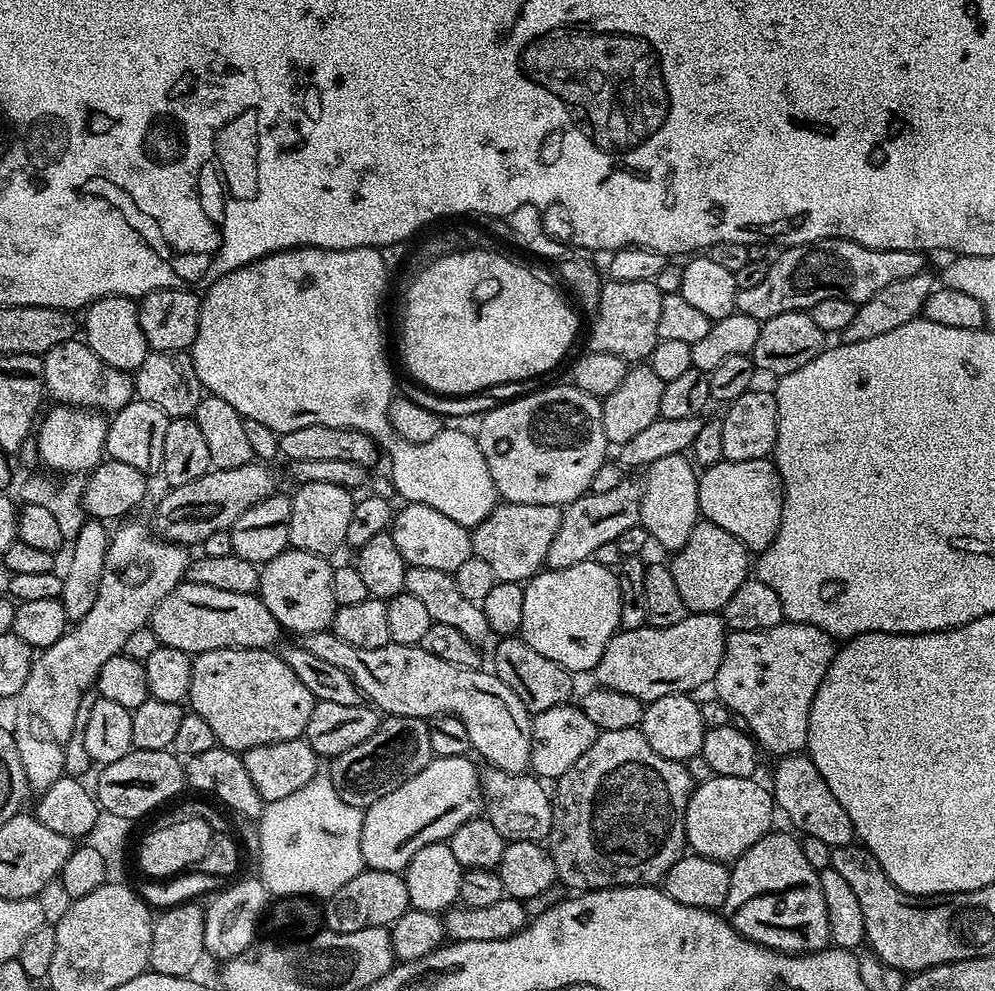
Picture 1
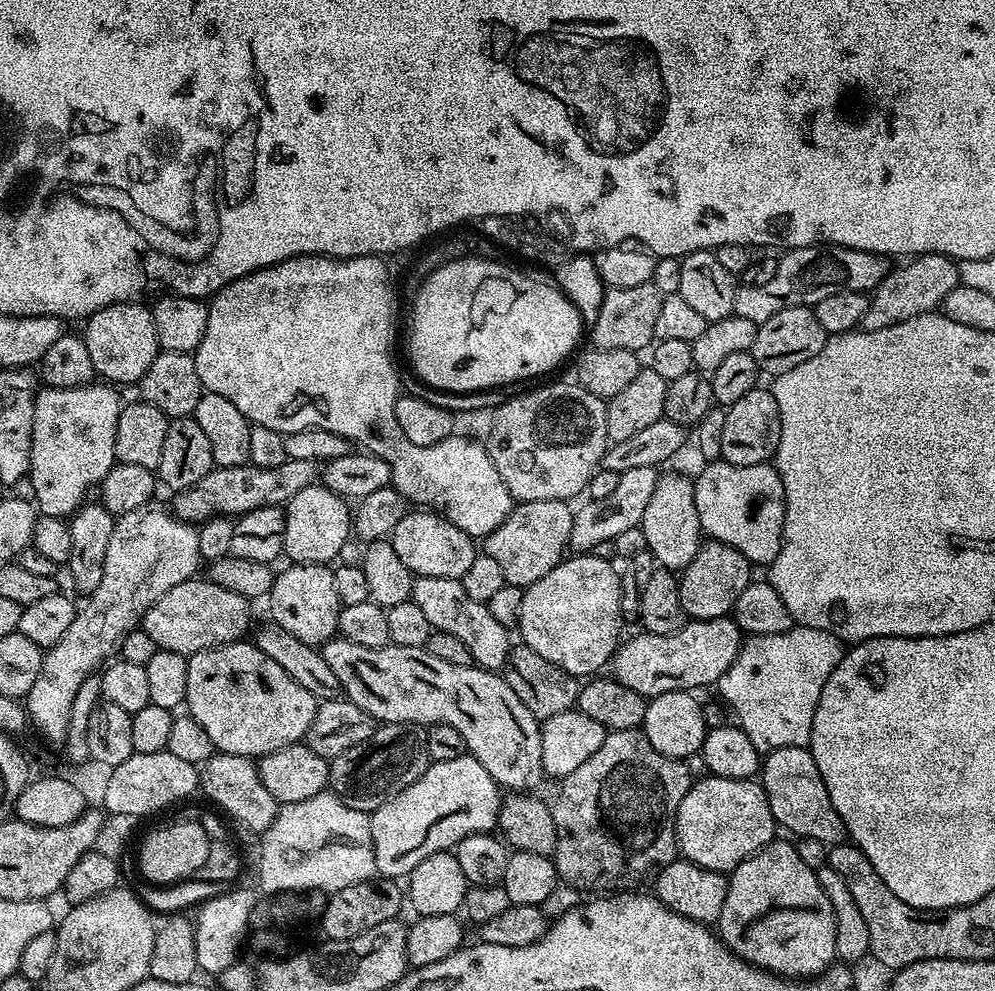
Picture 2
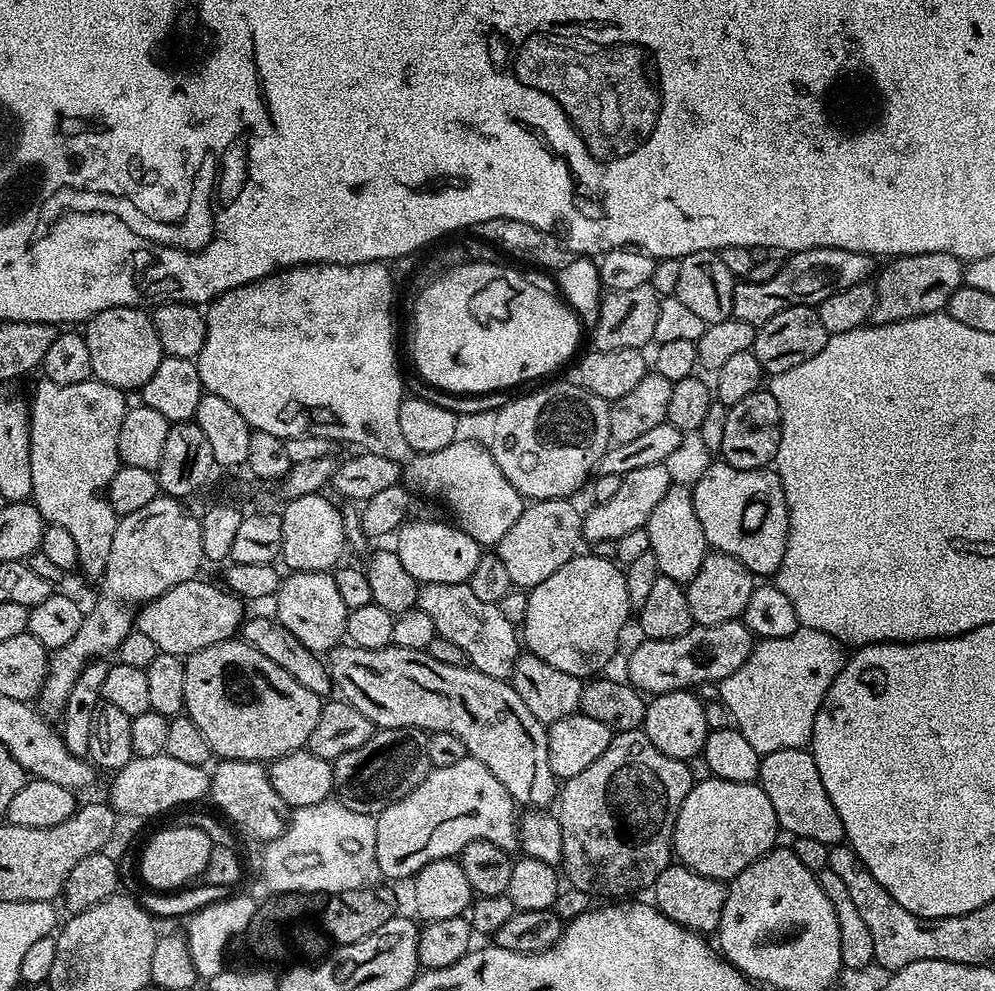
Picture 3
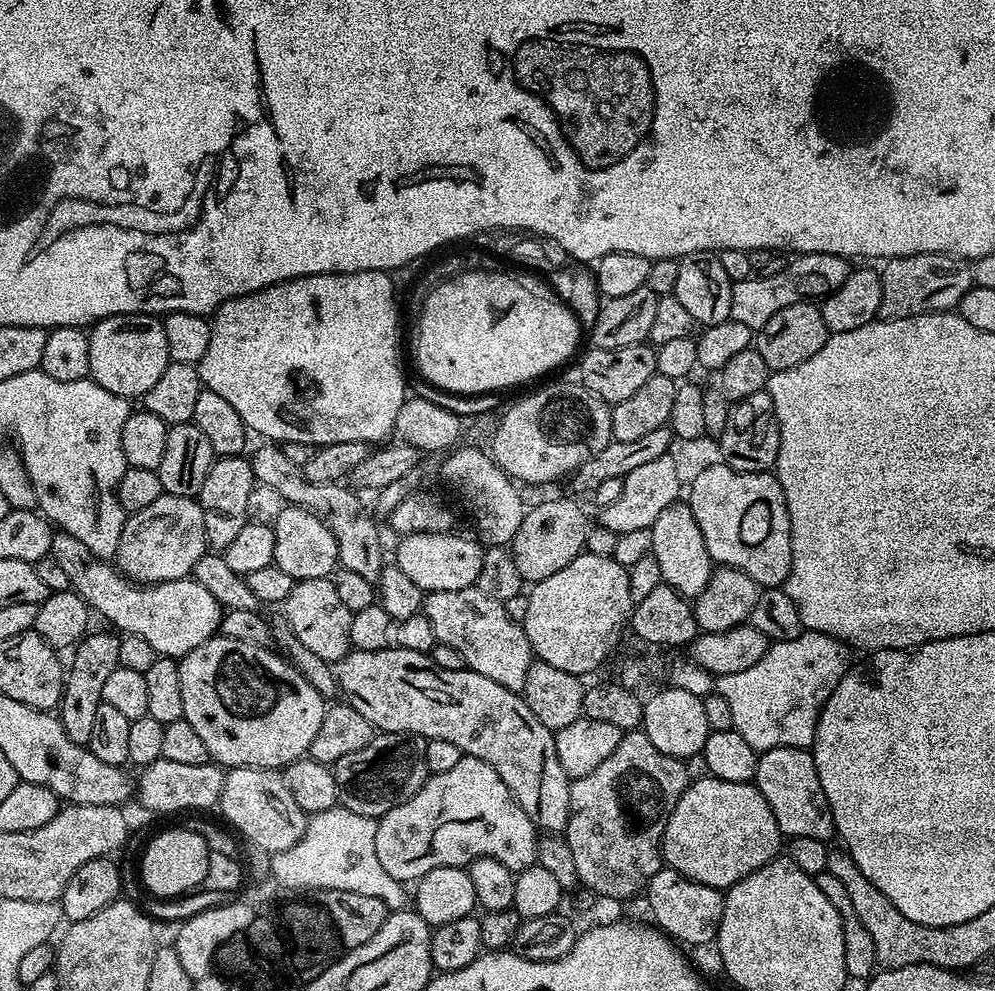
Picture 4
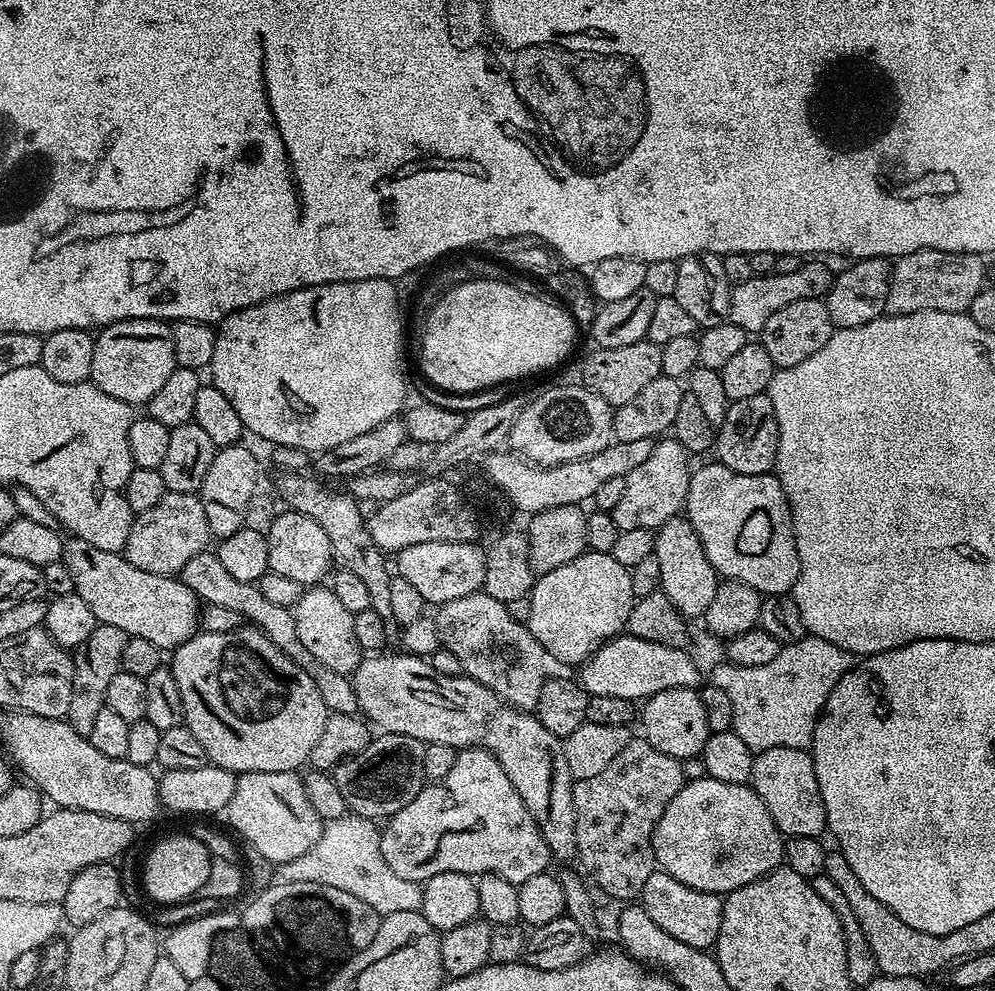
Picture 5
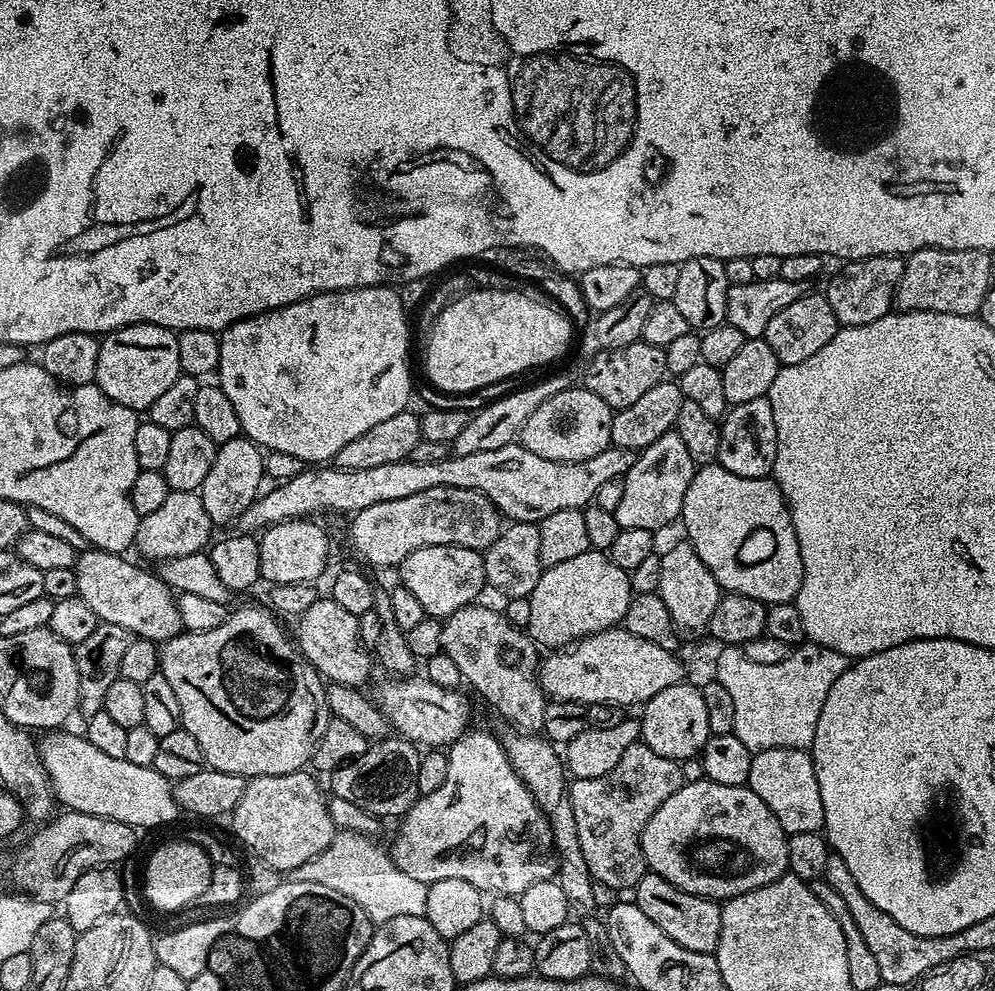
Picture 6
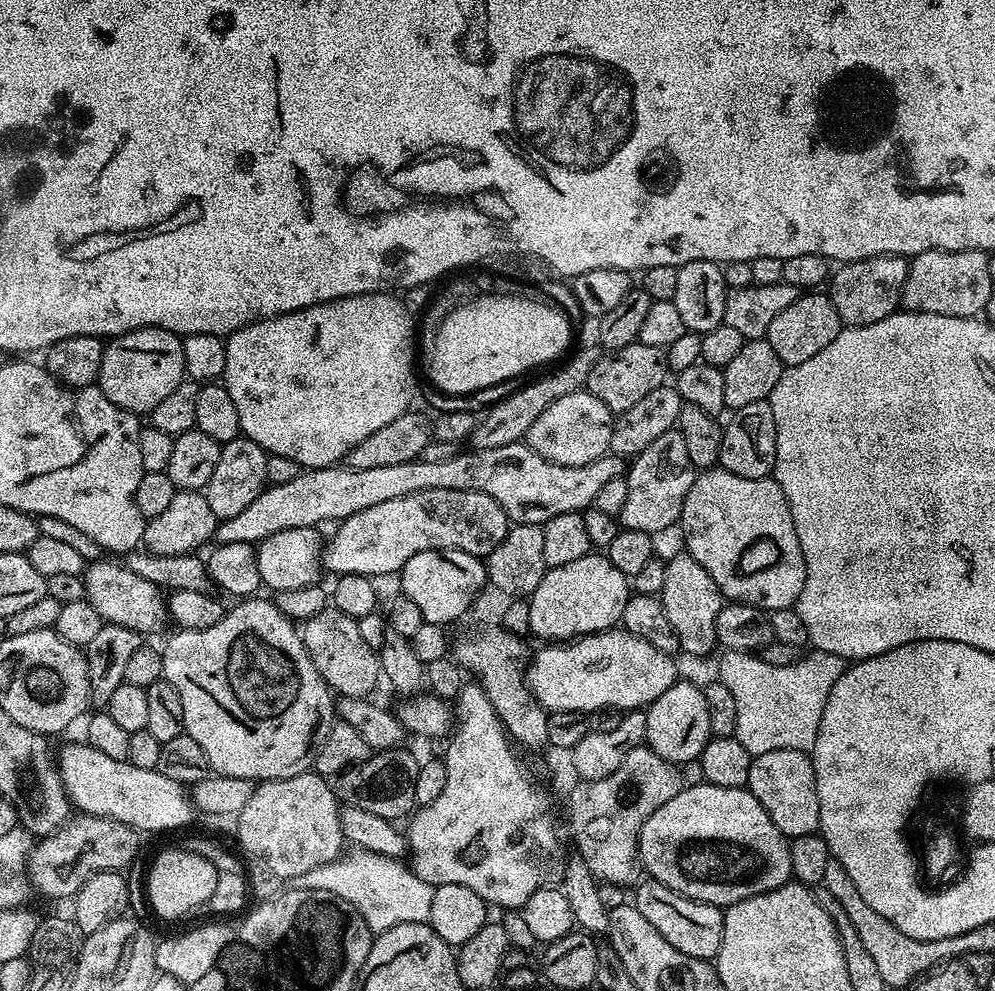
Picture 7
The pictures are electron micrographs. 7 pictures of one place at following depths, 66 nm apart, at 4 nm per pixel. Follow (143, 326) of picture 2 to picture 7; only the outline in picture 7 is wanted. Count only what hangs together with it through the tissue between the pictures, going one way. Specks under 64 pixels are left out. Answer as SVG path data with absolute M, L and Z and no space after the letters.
M139 328L111 337L105 343L102 354L102 370L98 381L100 392L122 410L151 414L154 406L178 390L180 383L186 379L183 345L183 339L175 332L161 328Z

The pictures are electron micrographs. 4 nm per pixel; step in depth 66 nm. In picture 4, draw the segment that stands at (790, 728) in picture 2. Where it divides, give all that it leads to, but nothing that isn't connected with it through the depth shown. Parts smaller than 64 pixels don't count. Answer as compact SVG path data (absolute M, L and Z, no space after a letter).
M803 631L798 638L789 640L777 640L769 643L766 654L754 662L747 670L738 670L738 674L726 674L715 677L715 695L726 698L730 706L730 714L734 717L733 729L750 742L750 746L758 754L769 752L775 748L802 748L811 749L814 742L814 734L818 726L820 711L824 704L834 694L834 686L842 682L842 678L850 671L848 664L852 660L853 653L848 645L841 640L830 638L821 632Z

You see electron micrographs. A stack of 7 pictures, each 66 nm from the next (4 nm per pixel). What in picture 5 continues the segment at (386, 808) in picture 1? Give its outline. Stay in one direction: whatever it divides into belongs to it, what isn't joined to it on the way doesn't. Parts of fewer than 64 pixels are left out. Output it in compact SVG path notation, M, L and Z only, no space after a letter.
M484 748L459 749L454 758L454 766L450 774L438 782L429 783L402 810L387 817L380 834L382 858L386 858L386 866L398 874L398 878L406 878L423 882L434 878L434 874L466 874L479 878L485 874L501 876L506 882L519 886L526 878L534 878L534 874L545 871L549 867L550 853L530 810L518 798L518 790L514 790L514 782L506 778L506 770Z

